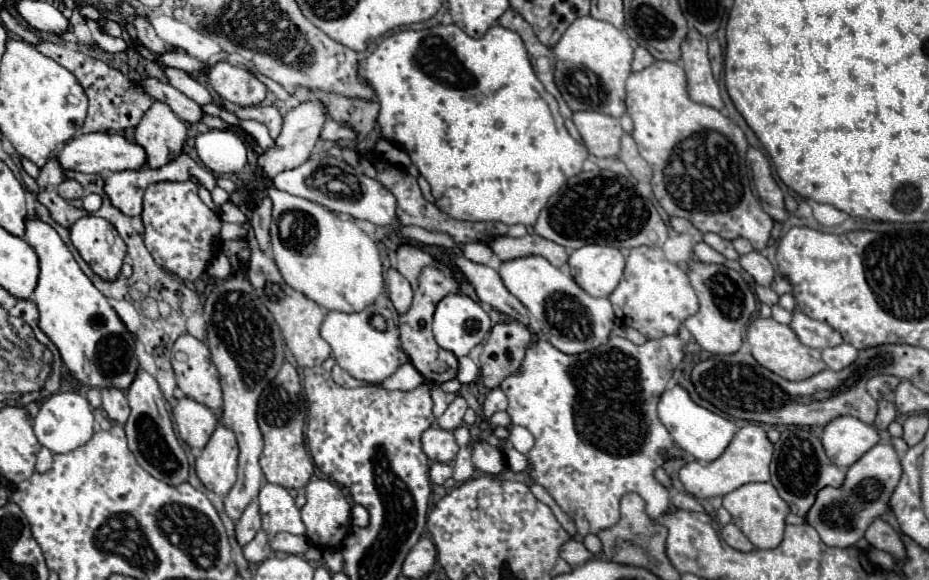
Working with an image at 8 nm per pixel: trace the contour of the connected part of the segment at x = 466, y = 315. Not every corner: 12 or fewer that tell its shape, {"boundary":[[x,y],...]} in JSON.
{"boundary":[[467,295],[435,309],[437,343],[469,355],[491,331],[489,315]]}

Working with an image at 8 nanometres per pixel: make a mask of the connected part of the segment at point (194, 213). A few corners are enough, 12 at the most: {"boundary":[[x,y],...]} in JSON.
{"boundary":[[193,181],[143,197],[145,247],[197,281],[217,255],[219,217]]}

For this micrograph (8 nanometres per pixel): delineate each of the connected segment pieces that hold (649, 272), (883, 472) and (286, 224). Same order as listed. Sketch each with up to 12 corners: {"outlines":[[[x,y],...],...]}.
{"outlines":[[[637,247],[609,297],[647,339],[679,333],[699,311],[683,269]],[[891,443],[825,487],[805,521],[829,547],[851,547],[901,479]],[[269,187],[287,285],[329,311],[383,291],[377,243]]]}

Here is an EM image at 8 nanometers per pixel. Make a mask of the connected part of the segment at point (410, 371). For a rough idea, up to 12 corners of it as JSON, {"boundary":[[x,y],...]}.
{"boundary":[[403,363],[379,385],[411,391],[425,377],[411,363]]}

